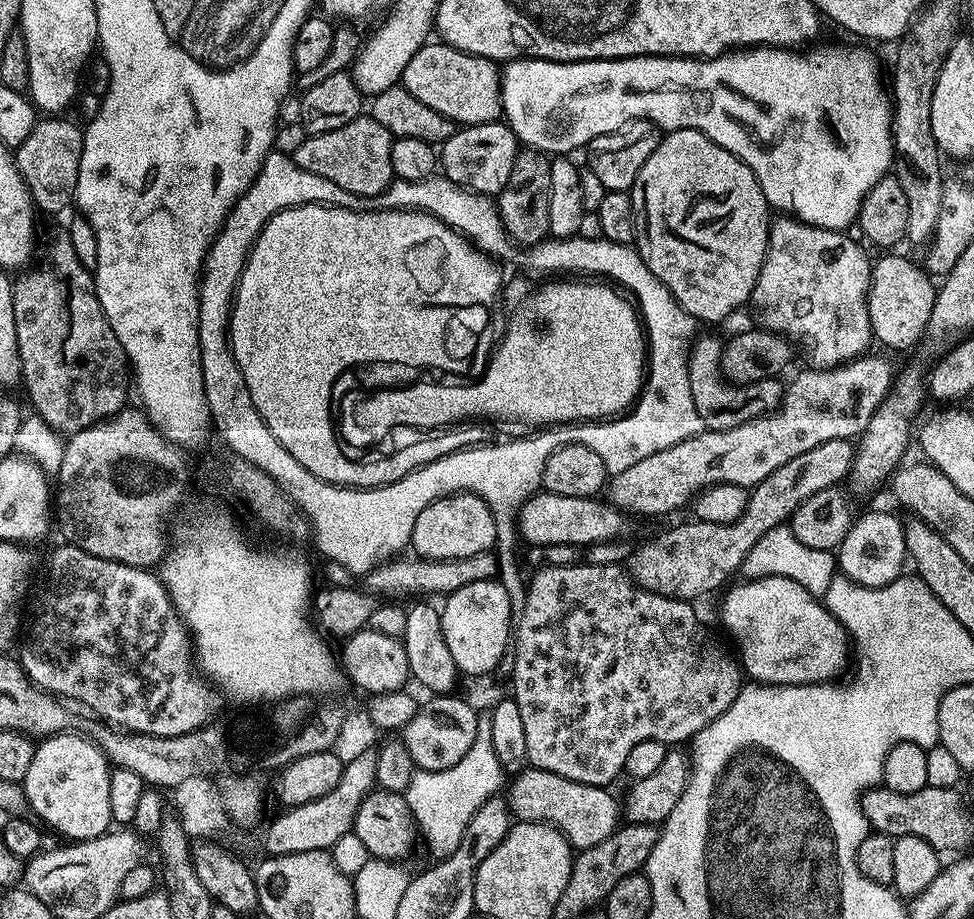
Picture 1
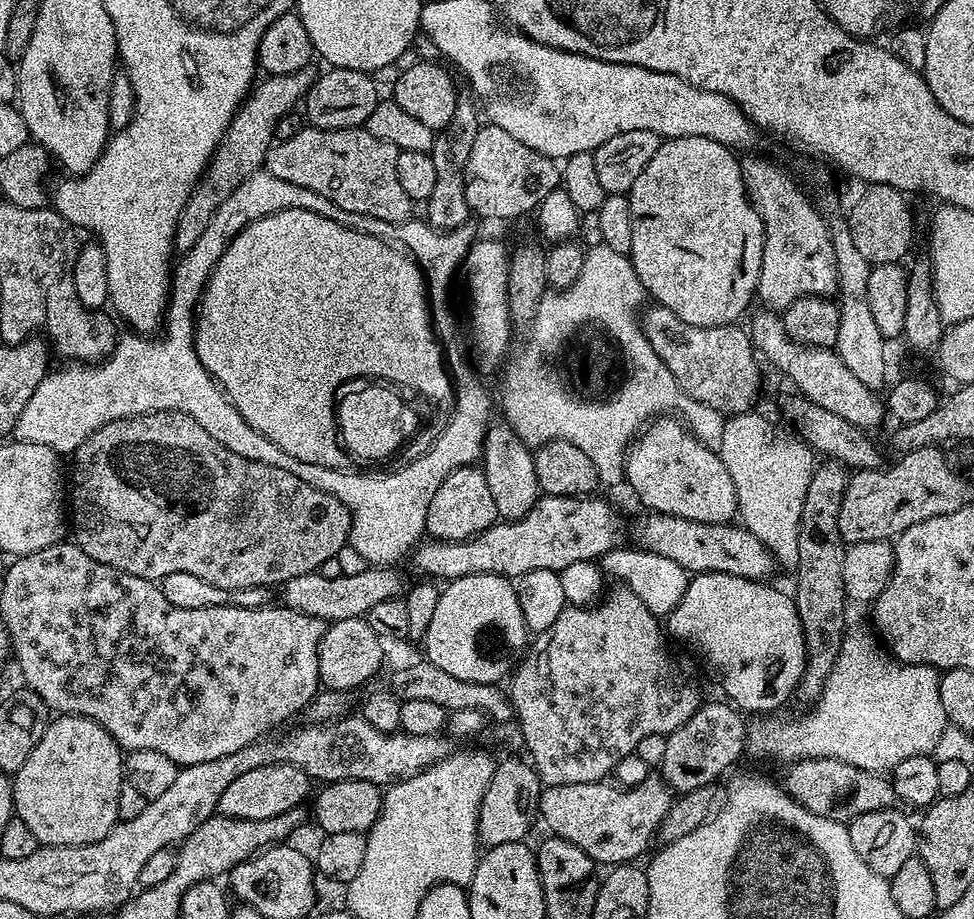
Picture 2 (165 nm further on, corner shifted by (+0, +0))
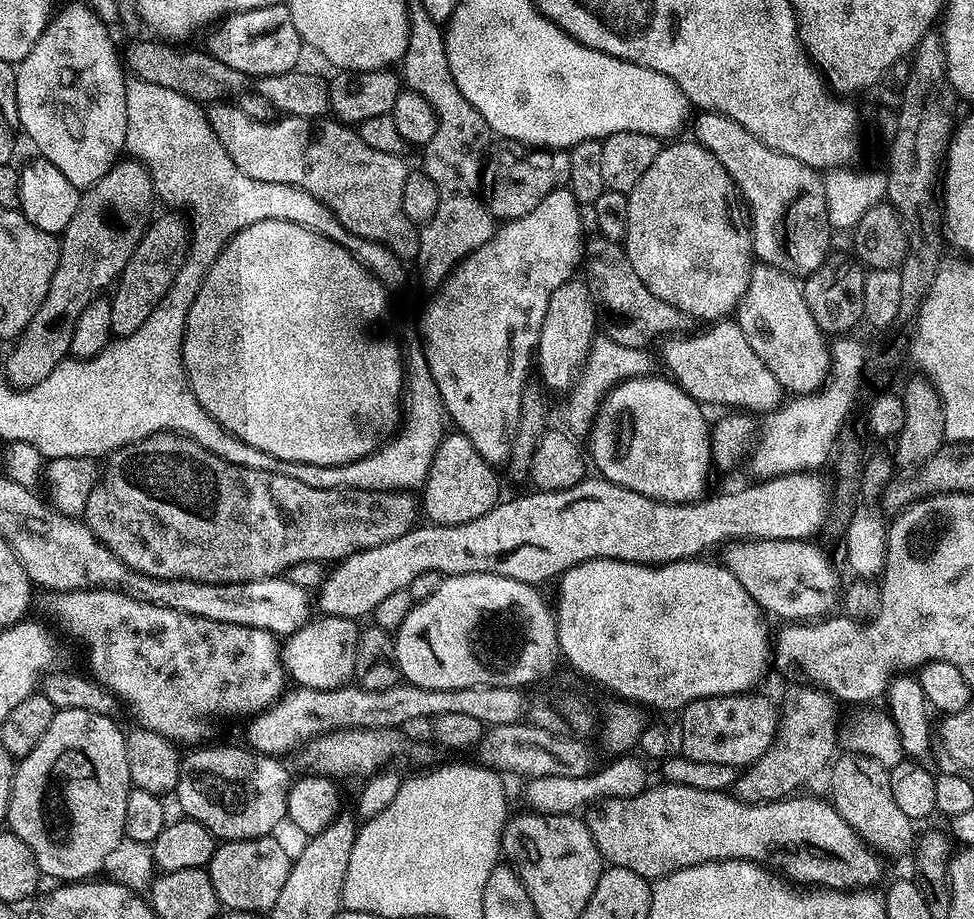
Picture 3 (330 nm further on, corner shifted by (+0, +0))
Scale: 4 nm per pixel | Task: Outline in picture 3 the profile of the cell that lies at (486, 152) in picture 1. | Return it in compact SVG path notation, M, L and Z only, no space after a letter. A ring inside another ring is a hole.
M515 142L498 144L487 153L482 173L482 195L497 221L517 220L530 214L530 210L534 210L534 206L538 206L538 202L542 202L546 194L567 185L570 178L570 158L567 151Z

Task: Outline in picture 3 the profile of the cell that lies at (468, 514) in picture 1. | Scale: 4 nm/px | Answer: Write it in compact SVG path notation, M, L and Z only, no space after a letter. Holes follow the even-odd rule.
M458 430L445 435L444 441L436 451L434 462L430 466L422 489L422 495L424 495L424 504L422 500L423 515L425 512L431 523L442 526L458 526L462 522L474 522L474 518L482 518L482 514L495 508L502 500L500 480L496 477L496 472L497 469L488 464L486 458L482 458L482 454L478 454L478 450L474 450L474 442L470 442L470 438L466 438Z

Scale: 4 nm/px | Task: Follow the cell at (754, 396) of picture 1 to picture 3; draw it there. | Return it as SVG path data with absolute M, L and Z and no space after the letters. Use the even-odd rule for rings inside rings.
M603 238L589 239L586 259L582 264L582 276L596 303L599 323L603 331L604 328L608 331L605 332L607 339L616 340L627 348L647 349L648 344L654 343L663 332L688 334L693 331L693 321L687 314L679 312L646 290L642 278L634 274L634 266L630 266L630 258L624 253L623 243Z

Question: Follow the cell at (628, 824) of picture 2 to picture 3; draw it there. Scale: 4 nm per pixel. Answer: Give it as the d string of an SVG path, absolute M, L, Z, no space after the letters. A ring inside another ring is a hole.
M667 782L653 783L645 792L638 794L634 798L610 798L609 800L597 800L587 809L586 823L594 842L598 846L601 856L611 867L634 870L634 874L642 874L649 882L655 882L661 876L668 876L671 872L677 872L683 868L689 868L695 864L705 864L711 860L751 860L753 862L769 862L768 860L788 860L788 868L800 880L812 880L819 882L828 888L837 890L862 890L867 886L872 886L880 876L881 857L873 852L867 844L861 840L860 835L852 829L845 820L836 813L827 799L815 800L812 796L796 794L791 798L775 800L769 804L743 804L727 791L711 792L710 790L694 790L694 786L682 786L681 784L670 784Z

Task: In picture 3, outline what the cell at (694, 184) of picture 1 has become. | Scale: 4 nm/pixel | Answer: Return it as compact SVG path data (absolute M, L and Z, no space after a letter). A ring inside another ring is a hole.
M695 139L683 140L665 143L646 174L628 191L628 221L622 243L634 274L642 278L650 294L662 298L662 302L684 312L693 321L719 322L735 313L746 294L754 267L752 238L749 229L732 217L734 185L726 166Z

